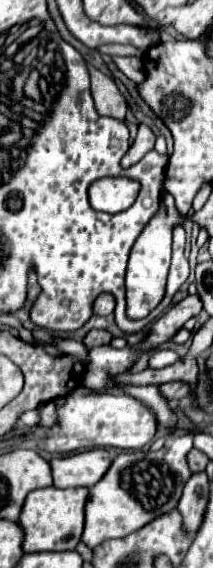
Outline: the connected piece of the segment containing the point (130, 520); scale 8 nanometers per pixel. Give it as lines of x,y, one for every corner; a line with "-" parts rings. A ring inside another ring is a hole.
192,433
166,439
162,451
146,453
146,459
142,459
142,451
116,455
106,475
88,489
88,501
84,509
86,523
84,523
82,541
90,549
94,549
98,543
106,539
126,537
142,529
142,525
150,523
154,517
174,509
180,501
184,483
192,475
186,463
186,453
192,449
192,439
194,439
-
120,477
134,477
134,497
126,489
122,489

